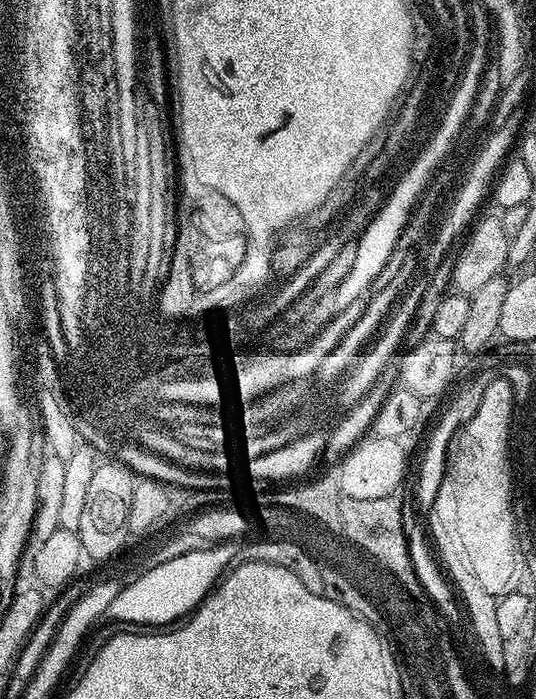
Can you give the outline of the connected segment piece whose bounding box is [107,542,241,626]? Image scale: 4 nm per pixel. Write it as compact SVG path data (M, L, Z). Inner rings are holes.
M216 542L210 550L182 554L181 557L162 562L160 566L146 571L137 580L129 579L128 584L121 587L118 598L110 602L107 619L121 620L124 626L168 626L187 617L204 603L225 573L233 567L240 550L239 543Z

